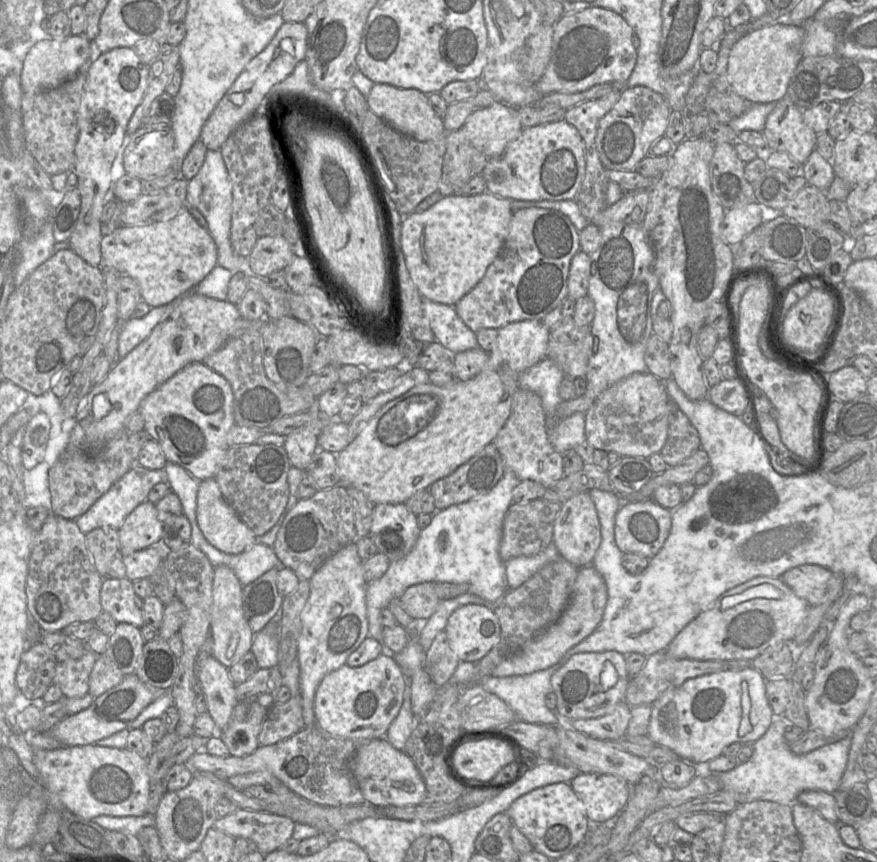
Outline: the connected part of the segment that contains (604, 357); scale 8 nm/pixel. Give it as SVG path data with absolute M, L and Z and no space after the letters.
M610 223L600 229L600 244L590 254L590 278L587 296L595 307L594 319L590 325L593 335L592 354L589 357L585 379L587 389L583 396L563 400L556 409L556 419L561 420L576 412L585 413L594 403L598 395L609 386L635 372L648 372L645 363L647 343L653 335L651 313L652 298L659 287L655 272L655 254L652 244L642 224Z

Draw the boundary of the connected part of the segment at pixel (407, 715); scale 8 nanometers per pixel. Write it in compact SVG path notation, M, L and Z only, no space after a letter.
M406 677L402 705L385 734L385 738L399 751L404 751L405 744L415 727L415 716L411 708L411 686L411 677Z

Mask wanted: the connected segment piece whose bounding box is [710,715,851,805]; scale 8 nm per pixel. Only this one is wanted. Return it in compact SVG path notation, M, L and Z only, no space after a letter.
M773 717L766 733L753 743L753 755L750 760L738 764L727 772L711 772L717 777L722 790L736 794L738 804L757 800L775 802L781 805L792 805L797 802L798 795L807 790L836 793L845 772L851 746L851 735L824 745L804 755L795 755L784 739L787 721L781 717Z

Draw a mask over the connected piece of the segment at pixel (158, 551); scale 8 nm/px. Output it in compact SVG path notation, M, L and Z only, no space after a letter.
M160 545L151 546L121 558L126 567L126 578L134 582L153 575L166 559L166 549Z

